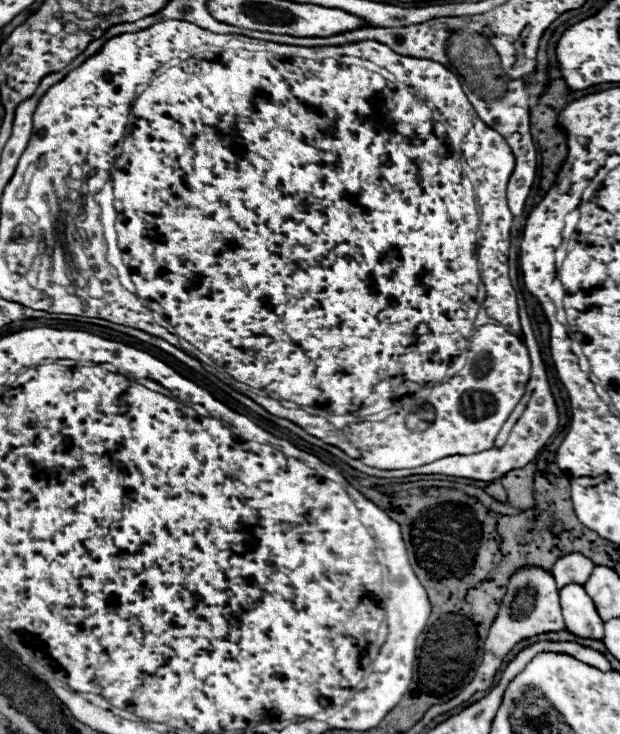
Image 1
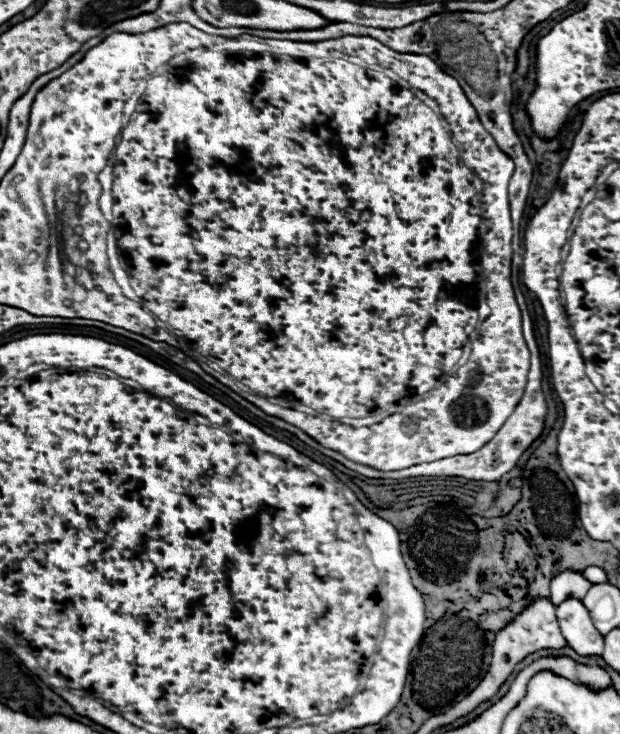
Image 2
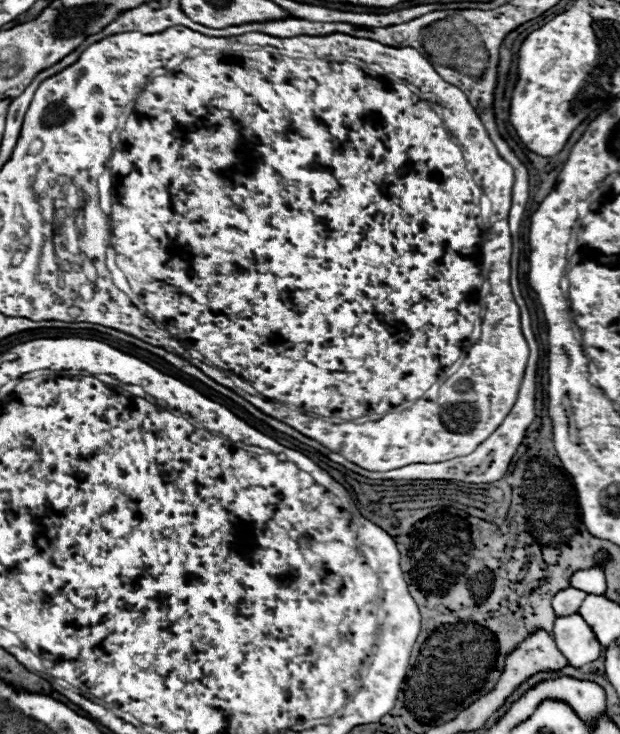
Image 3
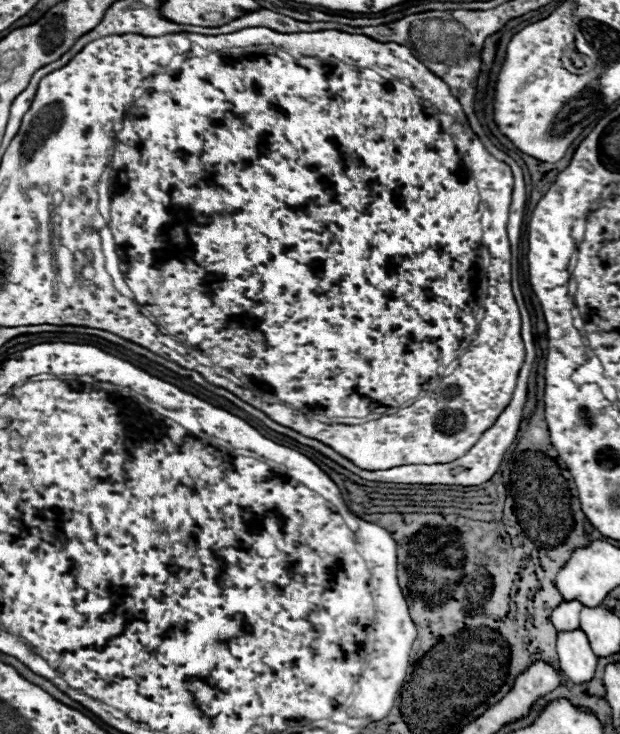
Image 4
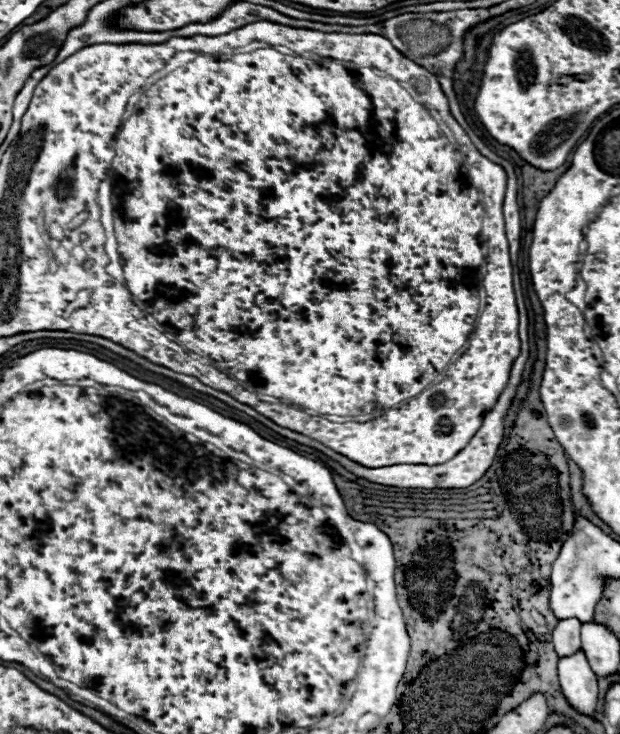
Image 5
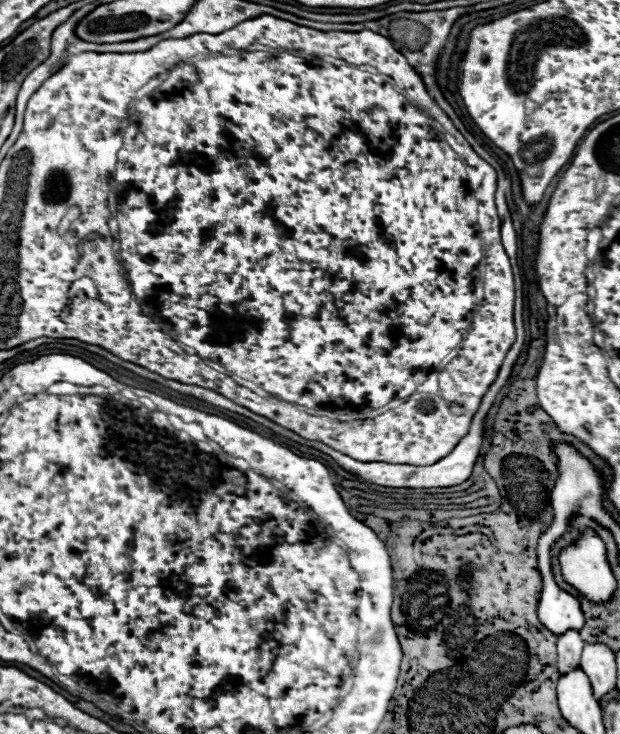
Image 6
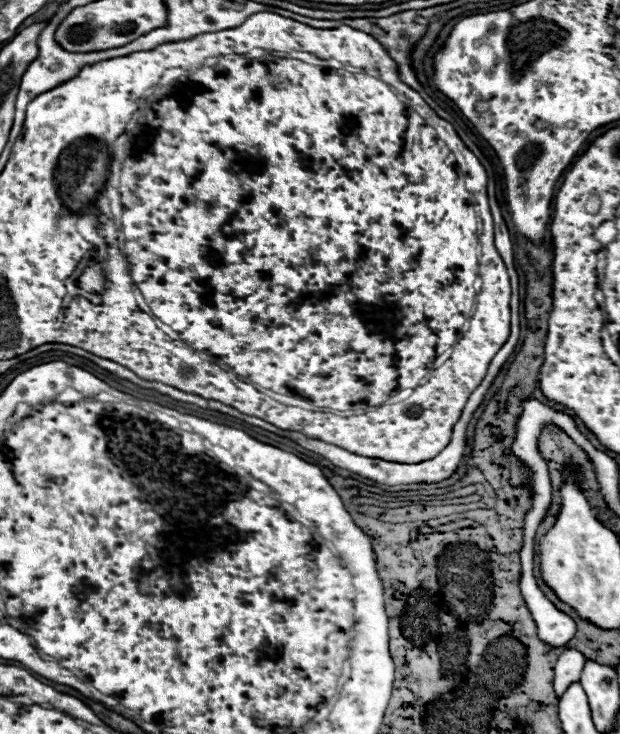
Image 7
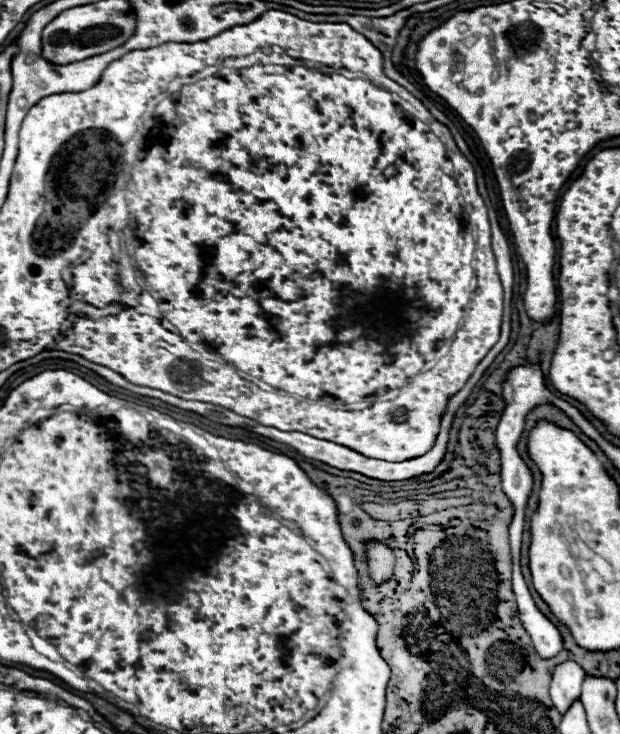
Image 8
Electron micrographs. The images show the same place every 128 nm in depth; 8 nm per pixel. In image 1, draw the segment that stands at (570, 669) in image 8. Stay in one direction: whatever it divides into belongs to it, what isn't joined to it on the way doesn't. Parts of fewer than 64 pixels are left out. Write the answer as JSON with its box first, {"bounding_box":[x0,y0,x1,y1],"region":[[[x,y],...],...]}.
{"bounding_box":[552,552,594,588],"region":[[[572,552],[568,556],[562,556],[560,560],[556,560],[556,564],[552,568],[556,586],[562,588],[564,584],[570,584],[570,582],[584,584],[592,572],[592,566],[594,566],[594,562],[580,552]]]}

